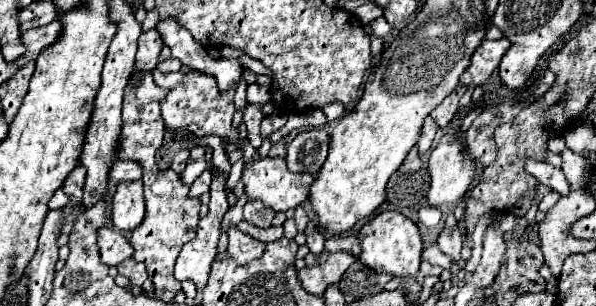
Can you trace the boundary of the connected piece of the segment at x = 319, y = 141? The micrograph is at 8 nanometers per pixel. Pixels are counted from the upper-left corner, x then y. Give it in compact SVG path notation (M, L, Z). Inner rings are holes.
M322 129L300 131L288 147L288 169L292 173L318 173L328 155L330 135Z

